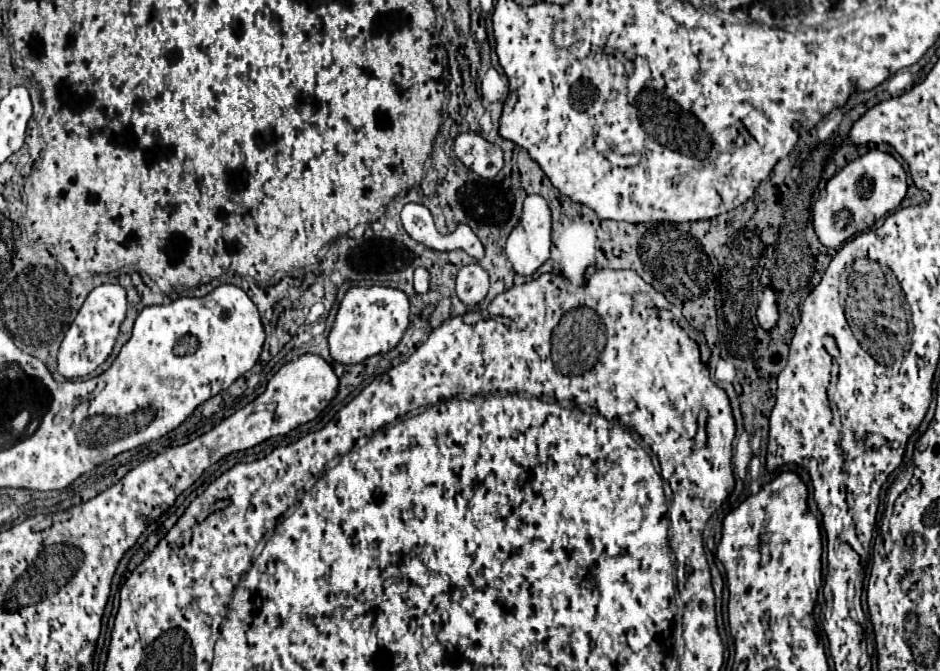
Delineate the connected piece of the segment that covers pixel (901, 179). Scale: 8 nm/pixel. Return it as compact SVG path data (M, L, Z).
M868 151L866 155L850 161L826 183L818 201L814 203L812 225L820 243L836 249L846 239L868 231L878 219L900 205L906 195L906 187L906 173L890 153Z

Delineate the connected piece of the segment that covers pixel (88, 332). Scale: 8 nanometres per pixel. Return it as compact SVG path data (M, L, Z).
M106 283L92 289L60 343L58 373L66 379L90 375L112 353L112 347L118 337L118 327L124 321L124 317L126 317L126 289L122 285Z

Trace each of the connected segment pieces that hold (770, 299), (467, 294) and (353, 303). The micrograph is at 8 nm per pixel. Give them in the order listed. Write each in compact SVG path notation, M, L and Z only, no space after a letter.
M766 287L764 293L762 293L762 301L758 303L758 309L756 309L756 317L758 317L758 323L762 329L766 331L772 331L774 325L778 323L778 293L772 289L772 287Z
M464 265L458 271L458 299L464 305L478 305L488 293L488 273L478 265Z
M352 287L340 303L336 321L328 335L330 355L344 365L360 363L372 355L394 349L408 329L408 297L392 287Z

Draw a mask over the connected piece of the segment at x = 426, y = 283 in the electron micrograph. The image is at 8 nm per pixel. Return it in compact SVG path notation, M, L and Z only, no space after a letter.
M422 267L415 269L413 281L416 293L426 293L426 291L430 289L430 275L428 275L428 271L422 269Z

